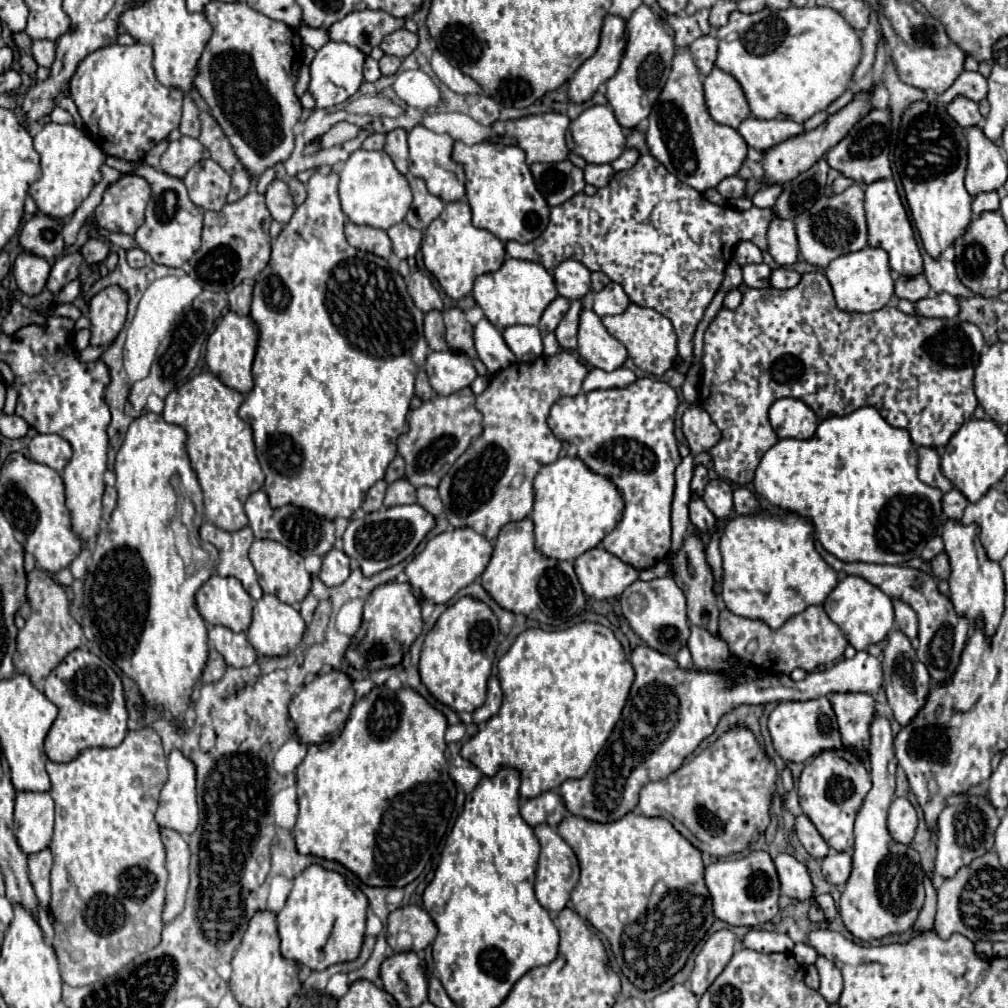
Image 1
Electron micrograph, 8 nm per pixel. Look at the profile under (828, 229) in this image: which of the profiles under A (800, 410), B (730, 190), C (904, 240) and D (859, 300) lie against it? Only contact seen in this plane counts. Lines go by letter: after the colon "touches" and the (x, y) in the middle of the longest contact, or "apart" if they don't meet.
A: apart
B: apart
C: touches (865, 217)
D: touches (845, 254)

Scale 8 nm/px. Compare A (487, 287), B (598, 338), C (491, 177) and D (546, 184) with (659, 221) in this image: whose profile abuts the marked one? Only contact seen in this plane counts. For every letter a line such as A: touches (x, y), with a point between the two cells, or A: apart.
A: touches (530, 260)
B: apart
C: touches (533, 239)
D: touches (567, 200)

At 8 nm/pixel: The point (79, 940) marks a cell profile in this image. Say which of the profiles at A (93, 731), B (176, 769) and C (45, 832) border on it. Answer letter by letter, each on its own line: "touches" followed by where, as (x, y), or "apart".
A: touches (88, 748)
B: touches (160, 792)
C: touches (54, 817)

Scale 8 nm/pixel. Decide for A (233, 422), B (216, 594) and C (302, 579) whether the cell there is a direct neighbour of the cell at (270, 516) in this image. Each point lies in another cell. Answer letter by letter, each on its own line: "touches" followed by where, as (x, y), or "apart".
A: touches (245, 503)
B: apart
C: touches (281, 544)

